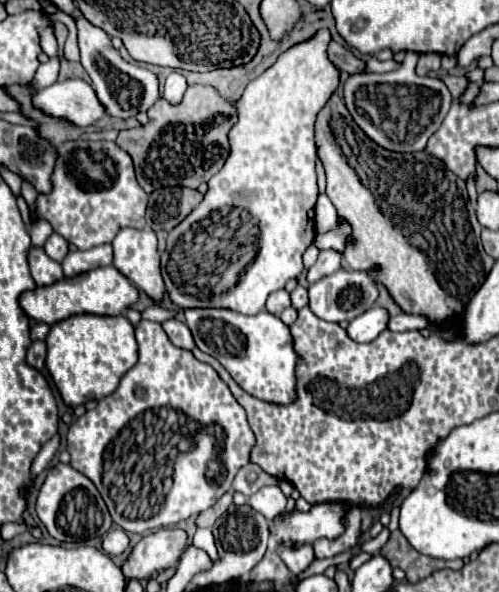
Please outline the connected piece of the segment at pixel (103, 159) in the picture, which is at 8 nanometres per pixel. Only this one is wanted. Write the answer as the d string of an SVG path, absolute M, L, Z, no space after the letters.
M106 140L66 142L56 146L56 152L52 190L36 196L34 212L30 212L32 220L48 220L54 232L62 234L80 250L112 242L120 228L144 228L148 194L134 178L134 166L128 152Z

